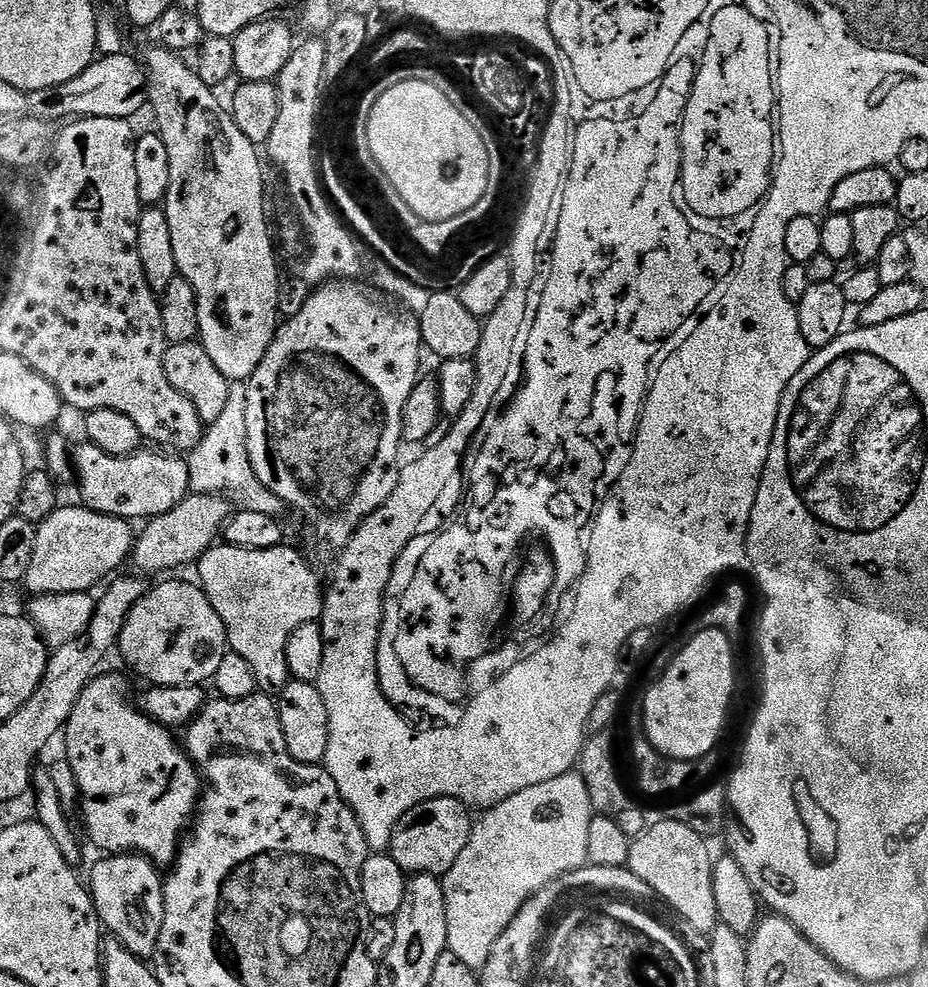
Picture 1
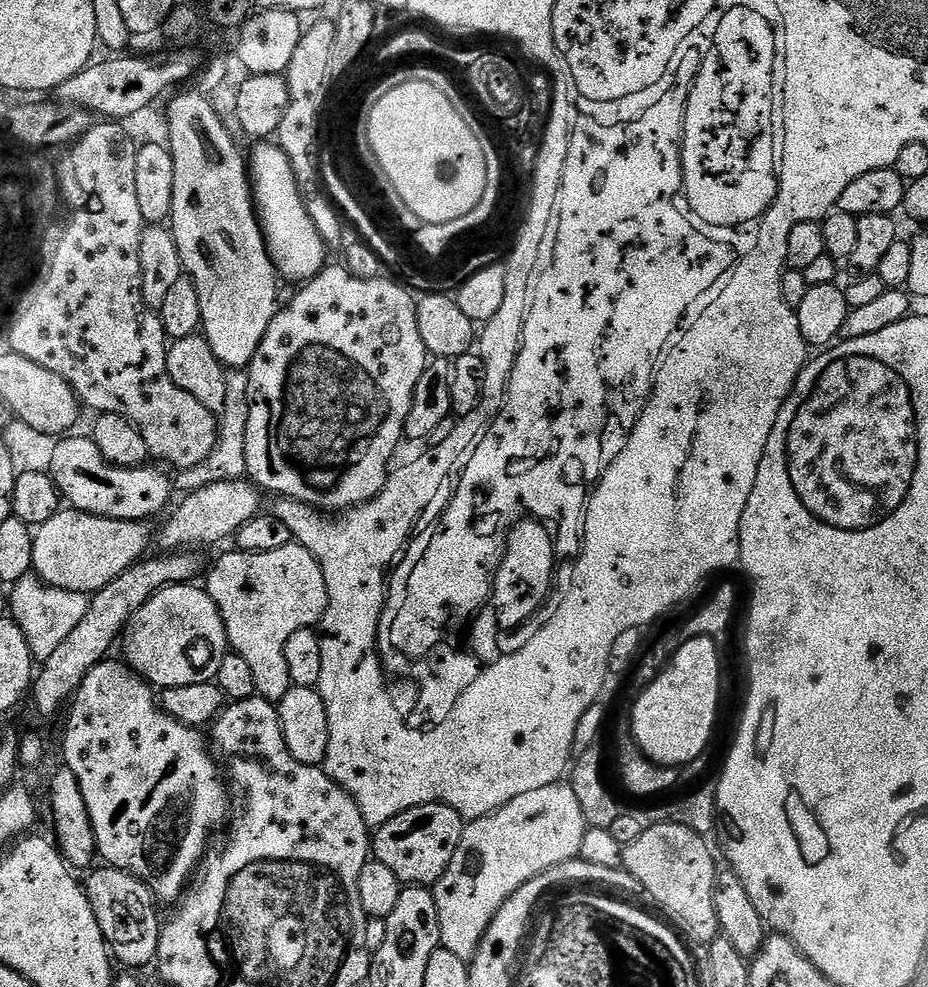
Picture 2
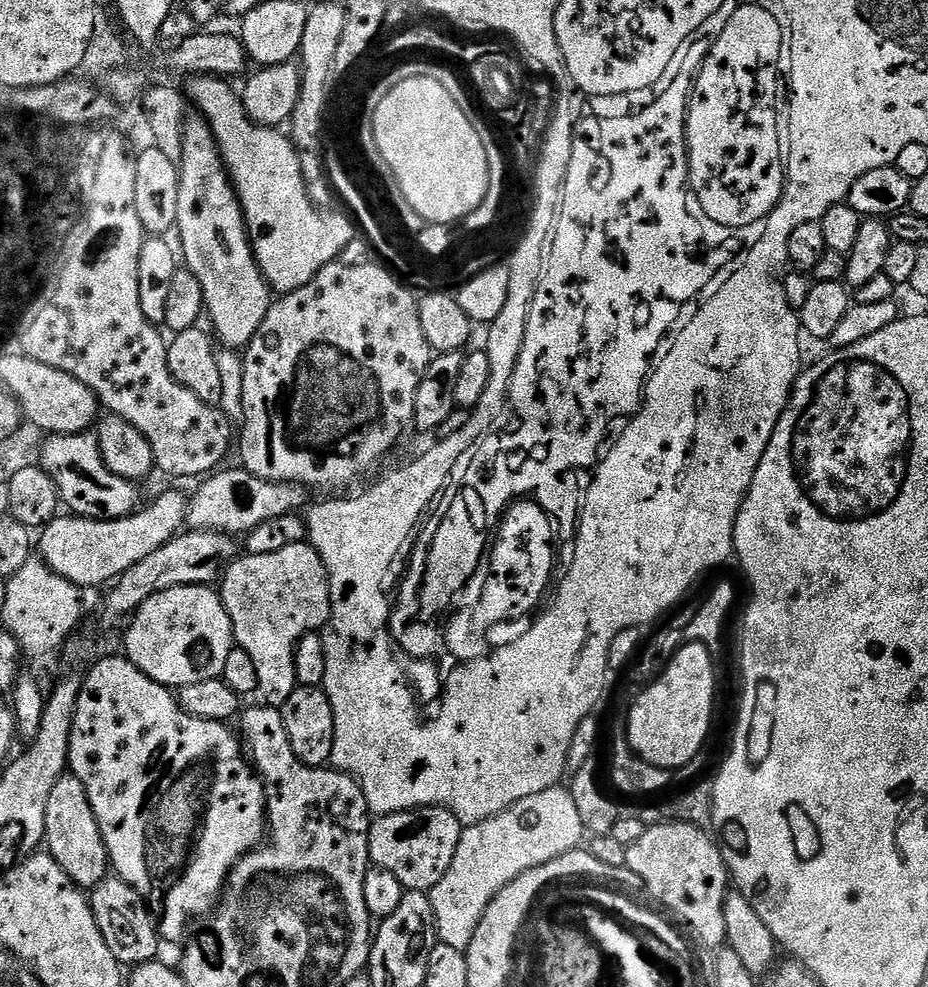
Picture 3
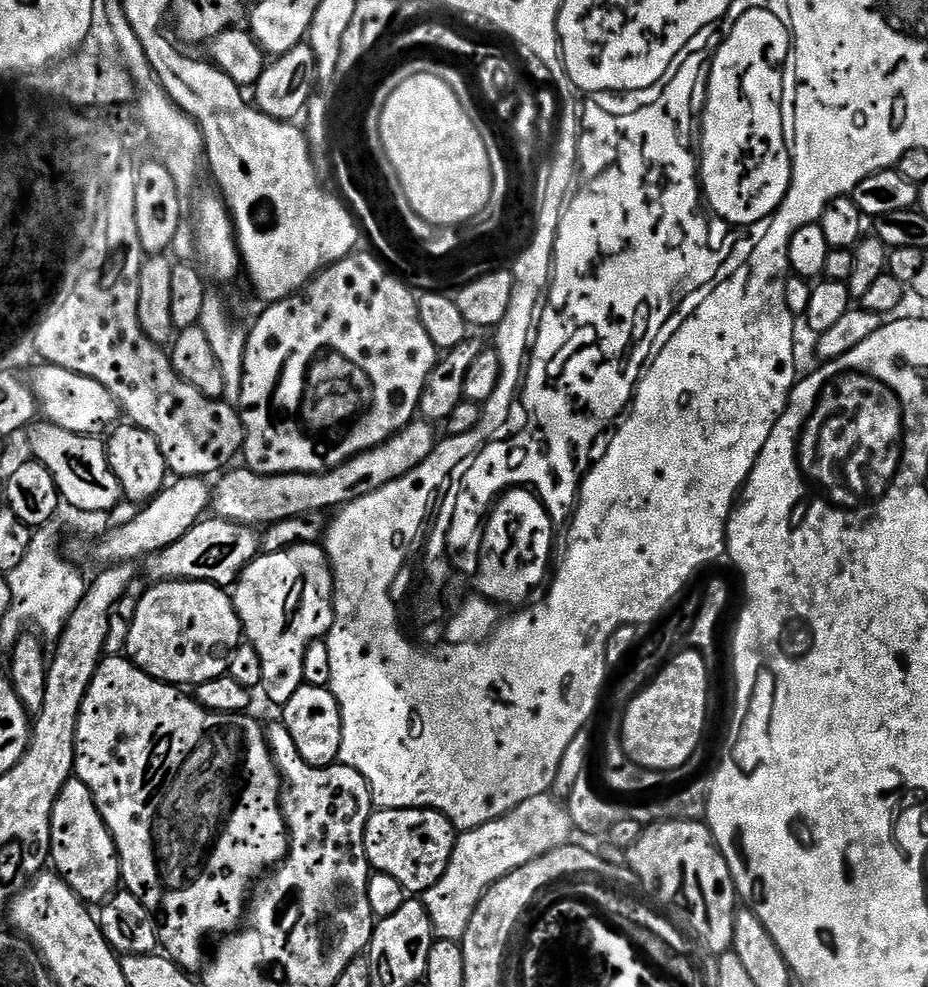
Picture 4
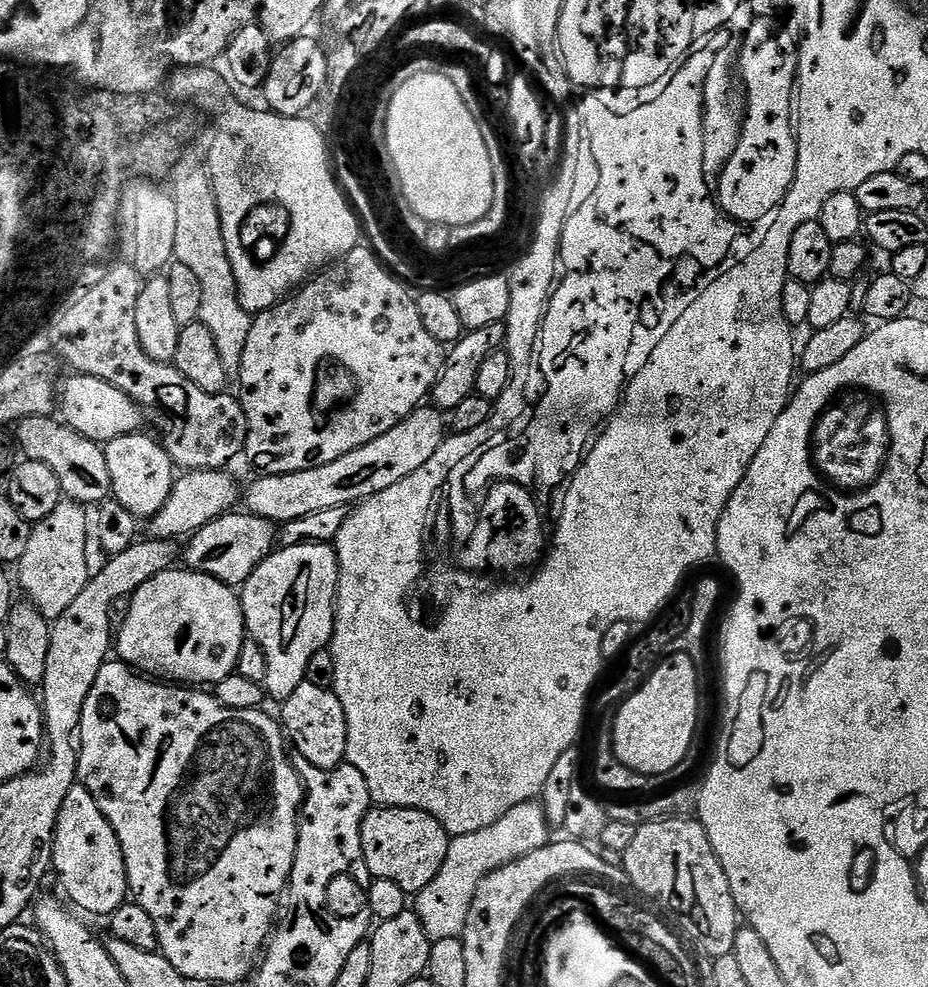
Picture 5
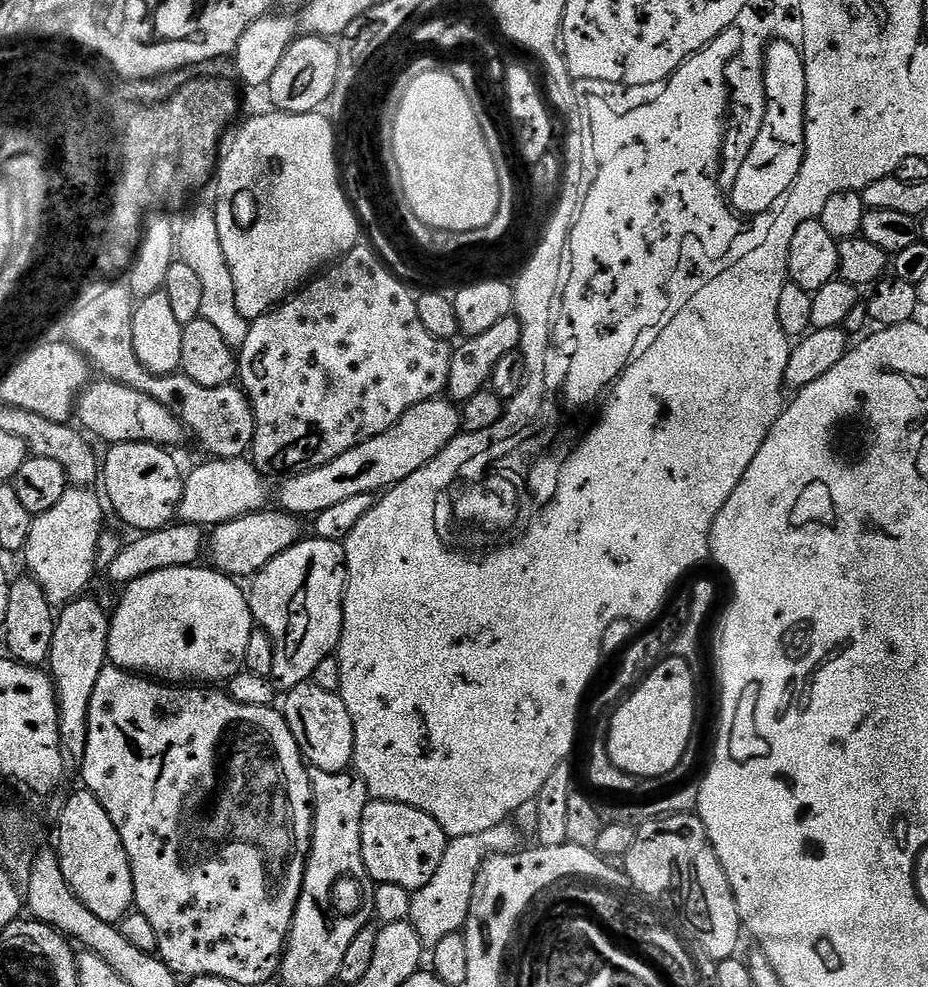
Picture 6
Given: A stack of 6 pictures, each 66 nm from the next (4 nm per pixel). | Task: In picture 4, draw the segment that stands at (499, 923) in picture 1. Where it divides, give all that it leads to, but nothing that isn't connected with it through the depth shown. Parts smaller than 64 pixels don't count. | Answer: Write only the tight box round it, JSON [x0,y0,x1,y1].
[422,794,573,941]

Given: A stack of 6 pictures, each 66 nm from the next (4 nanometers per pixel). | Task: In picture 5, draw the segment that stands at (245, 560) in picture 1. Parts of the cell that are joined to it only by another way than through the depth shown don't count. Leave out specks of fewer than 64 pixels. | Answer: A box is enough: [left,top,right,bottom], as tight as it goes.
[238,544,340,702]

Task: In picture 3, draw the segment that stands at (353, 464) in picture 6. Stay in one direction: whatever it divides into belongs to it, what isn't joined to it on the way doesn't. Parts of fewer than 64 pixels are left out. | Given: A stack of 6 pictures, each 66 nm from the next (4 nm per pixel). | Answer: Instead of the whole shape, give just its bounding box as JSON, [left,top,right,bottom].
[186,466,310,534]

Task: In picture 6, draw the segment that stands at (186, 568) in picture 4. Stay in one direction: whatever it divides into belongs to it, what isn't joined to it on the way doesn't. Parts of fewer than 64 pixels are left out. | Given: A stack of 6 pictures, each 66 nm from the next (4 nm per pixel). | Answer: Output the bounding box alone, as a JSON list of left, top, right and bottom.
[206,510,302,578]

